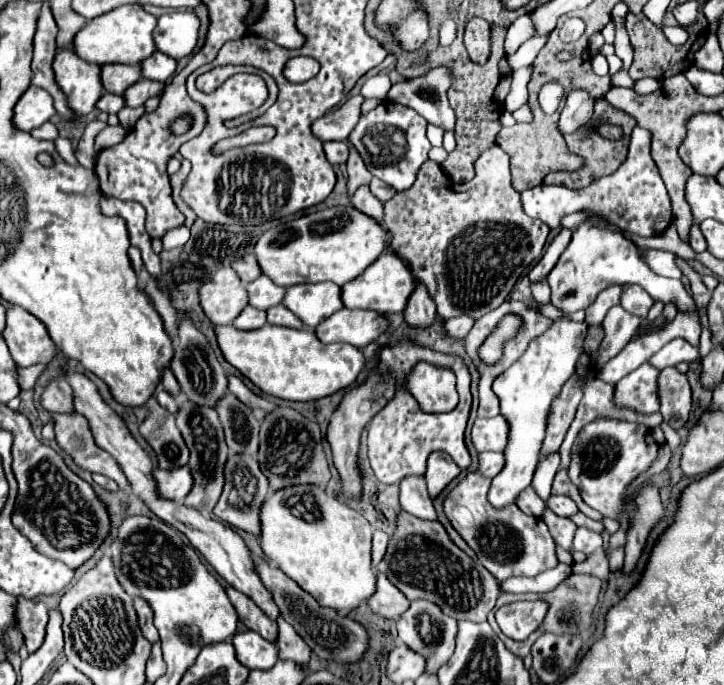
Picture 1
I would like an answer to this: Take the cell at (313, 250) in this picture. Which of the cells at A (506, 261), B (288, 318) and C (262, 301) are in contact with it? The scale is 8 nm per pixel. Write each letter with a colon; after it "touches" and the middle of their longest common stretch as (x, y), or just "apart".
A: touches (387, 232)
B: apart
C: touches (272, 281)

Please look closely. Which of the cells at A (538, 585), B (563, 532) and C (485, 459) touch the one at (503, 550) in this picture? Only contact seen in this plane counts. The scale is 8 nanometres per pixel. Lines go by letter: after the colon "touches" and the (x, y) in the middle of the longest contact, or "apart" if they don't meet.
A: touches (530, 575)
B: touches (548, 529)
C: touches (484, 475)

